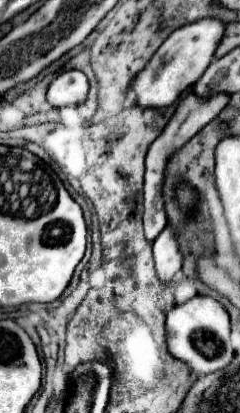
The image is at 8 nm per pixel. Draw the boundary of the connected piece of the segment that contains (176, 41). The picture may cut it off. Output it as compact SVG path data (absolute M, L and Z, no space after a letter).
M202 19L192 25L176 29L130 83L134 103L142 109L166 109L174 105L180 93L192 87L198 81L198 77L202 77L202 73L206 71L206 67L214 57L216 45L222 39L222 35L224 35L224 23L218 19Z

